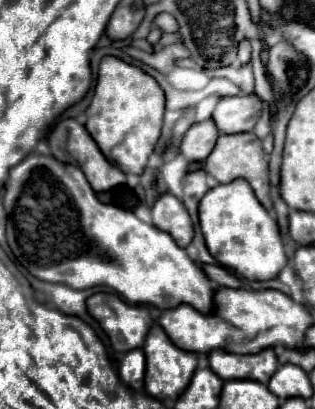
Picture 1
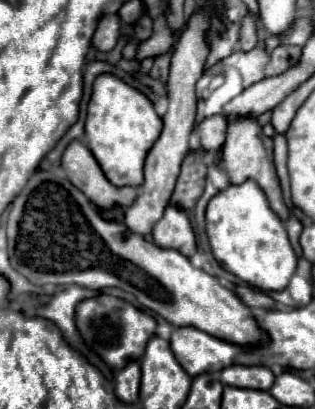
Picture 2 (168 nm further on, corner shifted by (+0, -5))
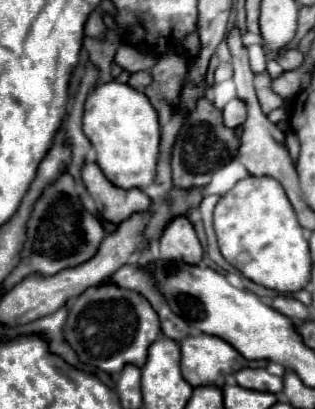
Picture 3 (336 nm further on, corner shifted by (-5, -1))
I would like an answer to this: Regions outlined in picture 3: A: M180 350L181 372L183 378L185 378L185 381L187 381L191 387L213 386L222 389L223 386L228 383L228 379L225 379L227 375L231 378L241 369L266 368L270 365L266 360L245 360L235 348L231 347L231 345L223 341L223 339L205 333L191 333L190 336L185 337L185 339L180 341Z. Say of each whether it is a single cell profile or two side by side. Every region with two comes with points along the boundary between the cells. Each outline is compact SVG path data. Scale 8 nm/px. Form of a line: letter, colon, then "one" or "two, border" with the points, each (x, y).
A: one

